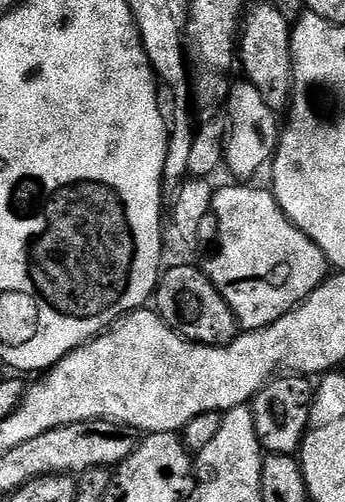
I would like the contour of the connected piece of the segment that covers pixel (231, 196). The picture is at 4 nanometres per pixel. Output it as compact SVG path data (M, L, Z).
M259 185L221 188L214 192L212 215L215 220L218 218L218 252L211 257L210 264L205 264L204 270L212 285L216 285L220 297L228 301L232 313L238 319L239 328L259 331L262 327L270 327L326 282L328 264L320 245L309 239L288 218L284 209L280 209L273 190Z

